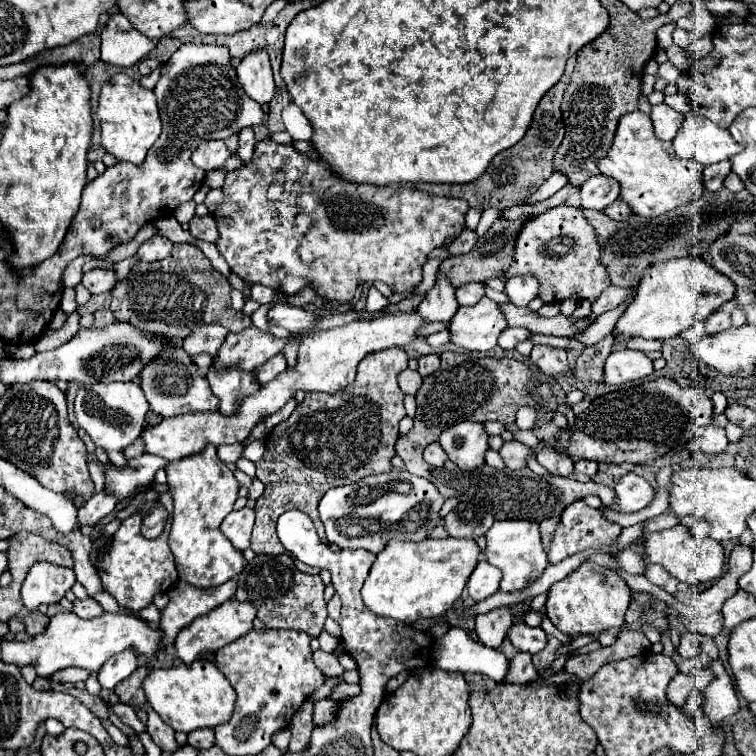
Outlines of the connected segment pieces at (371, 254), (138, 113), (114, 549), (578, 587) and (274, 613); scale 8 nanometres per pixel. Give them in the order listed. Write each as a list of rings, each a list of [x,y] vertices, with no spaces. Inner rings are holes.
[[[265,138],[261,140],[257,146],[255,146],[255,154],[253,154],[253,160],[243,164],[239,170],[233,170],[227,174],[225,178],[225,184],[223,184],[223,192],[225,192],[225,200],[223,204],[213,212],[213,218],[217,222],[217,230],[219,230],[219,240],[215,242],[219,254],[227,260],[229,268],[233,274],[237,274],[243,282],[245,282],[245,300],[249,298],[249,292],[251,292],[251,286],[253,284],[263,284],[263,286],[269,286],[273,288],[275,292],[281,292],[285,296],[295,296],[299,294],[299,290],[303,290],[305,286],[309,288],[315,288],[315,294],[321,296],[323,300],[329,300],[329,302],[335,302],[335,304],[345,304],[345,302],[351,302],[353,296],[355,296],[355,290],[359,286],[359,282],[367,282],[367,284],[373,284],[375,280],[381,280],[385,282],[393,292],[405,292],[405,290],[411,290],[413,286],[417,286],[421,282],[421,266],[427,262],[427,256],[433,248],[439,248],[447,238],[451,236],[459,236],[461,230],[465,228],[465,214],[469,210],[467,202],[465,200],[459,200],[459,198],[445,198],[445,196],[433,196],[433,194],[427,194],[427,192],[419,192],[419,190],[413,190],[413,188],[407,188],[407,186],[369,186],[369,184],[355,184],[355,182],[347,182],[343,180],[341,176],[333,174],[331,168],[321,162],[321,160],[313,160],[309,158],[307,154],[301,154],[297,152],[293,146],[285,146],[285,144],[277,144],[273,142],[271,138]],[[301,194],[315,194],[319,198],[319,206],[311,212],[311,214],[301,214],[295,206],[295,200],[297,196]]]
[[[115,74],[101,88],[97,116],[101,120],[101,146],[105,152],[113,154],[117,160],[141,164],[147,150],[155,144],[161,134],[161,120],[157,112],[155,94],[139,86],[137,80],[131,80],[127,74]]]
[[[139,514],[129,516],[121,524],[121,528],[115,532],[115,536],[111,538],[109,552],[97,564],[97,572],[103,582],[103,588],[111,596],[117,598],[121,608],[133,608],[133,610],[141,610],[141,608],[149,606],[157,592],[167,592],[177,582],[175,560],[173,560],[173,554],[167,544],[169,528],[165,528],[161,532],[161,536],[155,540],[143,538],[139,528],[141,528],[141,516]]]
[[[583,562],[567,578],[555,582],[547,594],[547,618],[565,634],[599,634],[607,628],[625,626],[625,610],[631,602],[629,586],[611,570],[595,568],[593,562]]]
[[[289,554],[255,556],[251,562],[245,564],[243,572],[235,576],[235,582],[237,582],[235,600],[251,602],[257,608],[257,618],[263,620],[269,628],[295,628],[311,636],[319,636],[319,632],[323,630],[327,618],[323,600],[325,584],[321,582],[319,576],[299,572]]]

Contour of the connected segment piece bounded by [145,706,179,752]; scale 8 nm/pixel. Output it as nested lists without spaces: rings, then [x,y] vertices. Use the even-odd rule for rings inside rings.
[[[147,706],[145,712],[147,712],[147,732],[153,738],[153,742],[161,750],[175,752],[179,748],[179,744],[175,742],[175,730],[169,724],[163,724],[163,720],[159,720],[159,714],[153,708]]]

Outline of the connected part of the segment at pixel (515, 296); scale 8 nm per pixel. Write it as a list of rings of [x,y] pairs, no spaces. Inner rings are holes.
[[[515,276],[505,280],[505,294],[511,304],[527,306],[537,296],[539,284],[533,276]]]

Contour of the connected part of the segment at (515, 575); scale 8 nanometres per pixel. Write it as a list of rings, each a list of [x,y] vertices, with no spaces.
[[[503,520],[495,522],[487,536],[487,548],[485,548],[485,560],[493,566],[497,566],[503,572],[499,590],[503,592],[517,592],[527,588],[531,582],[535,582],[543,570],[547,568],[547,554],[541,546],[541,534],[537,522],[527,520]]]

